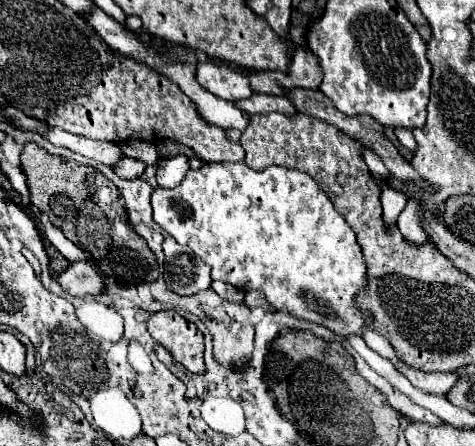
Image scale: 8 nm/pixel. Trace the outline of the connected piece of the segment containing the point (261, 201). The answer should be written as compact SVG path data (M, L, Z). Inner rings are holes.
M222 162L222 164L202 164L198 170L190 170L186 178L176 188L156 188L152 194L152 208L154 208L154 222L168 232L172 238L176 238L178 244L190 246L208 266L212 266L212 280L222 280L226 284L232 284L244 292L248 290L260 290L266 294L268 302L274 308L286 308L290 314L302 320L310 320L316 324L322 324L330 328L334 334L362 334L362 328L366 326L362 314L354 306L354 294L364 288L366 284L366 264L362 262L360 246L356 244L356 234L352 228L346 226L344 218L336 212L328 196L316 186L316 180L300 170L288 170L282 166L268 166L262 172L252 170L246 166L246 162Z

